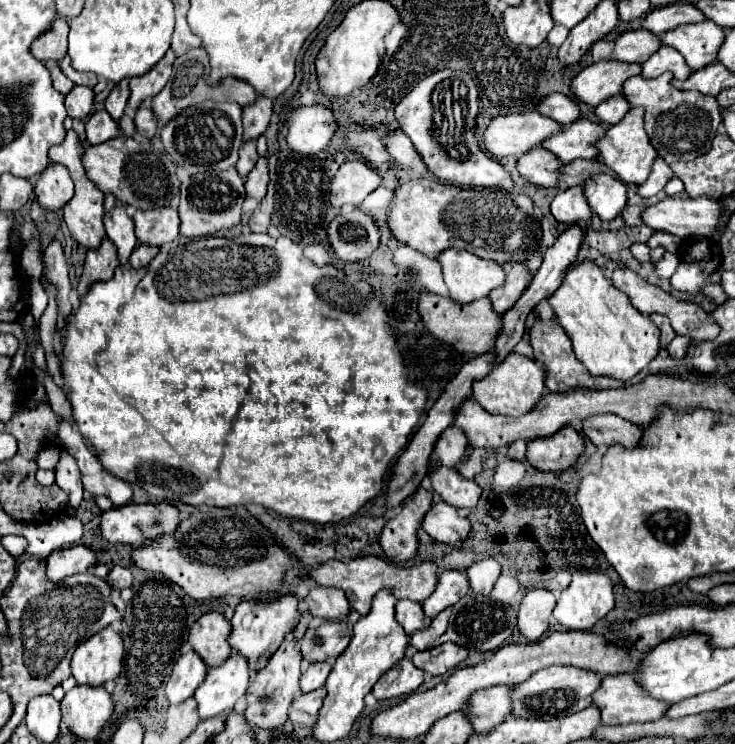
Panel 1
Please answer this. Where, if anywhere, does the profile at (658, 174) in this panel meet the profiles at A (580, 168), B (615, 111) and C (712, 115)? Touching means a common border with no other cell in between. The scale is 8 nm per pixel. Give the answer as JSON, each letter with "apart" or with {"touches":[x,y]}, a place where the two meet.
{"A":"apart","B":"apart","C":{"touches":[663,159]}}

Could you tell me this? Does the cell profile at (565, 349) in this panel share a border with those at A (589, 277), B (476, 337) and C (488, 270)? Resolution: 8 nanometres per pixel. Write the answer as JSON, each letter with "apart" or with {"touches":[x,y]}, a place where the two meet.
{"A":{"touches":[571,341]},"B":"apart","C":"apart"}

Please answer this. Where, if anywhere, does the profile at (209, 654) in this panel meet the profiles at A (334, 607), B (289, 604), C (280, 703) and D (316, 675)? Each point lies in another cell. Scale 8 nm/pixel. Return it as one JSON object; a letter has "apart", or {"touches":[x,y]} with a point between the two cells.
{"A":"apart","B":{"touches":[228,636]},"C":"apart","D":"apart"}

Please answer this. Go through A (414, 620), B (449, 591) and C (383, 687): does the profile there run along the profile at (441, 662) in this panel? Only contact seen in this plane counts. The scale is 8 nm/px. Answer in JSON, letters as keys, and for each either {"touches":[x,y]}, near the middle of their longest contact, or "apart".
{"A":"apart","B":"apart","C":{"touches":[417,666]}}

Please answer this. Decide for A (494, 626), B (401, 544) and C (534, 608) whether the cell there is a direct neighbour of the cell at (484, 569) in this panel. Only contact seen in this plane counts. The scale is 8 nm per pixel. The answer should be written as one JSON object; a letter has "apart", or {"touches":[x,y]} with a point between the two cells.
{"A":{"touches":[479,594]},"B":"apart","C":"apart"}

